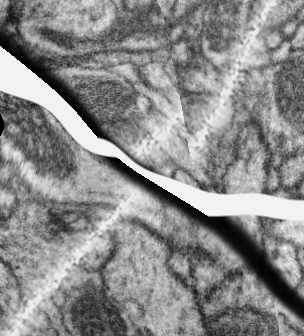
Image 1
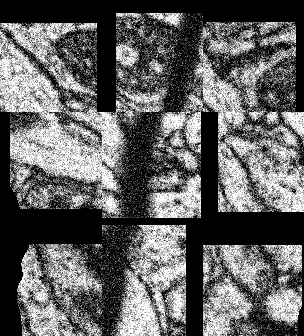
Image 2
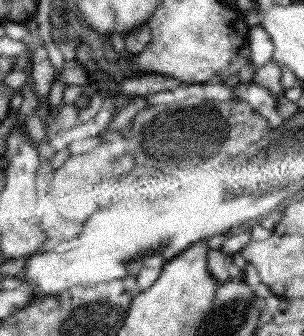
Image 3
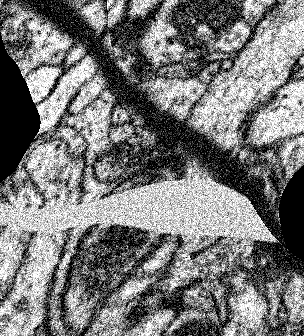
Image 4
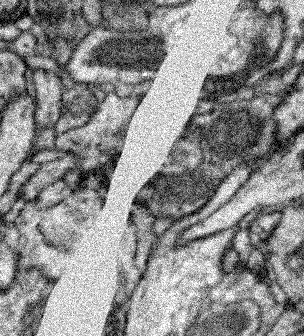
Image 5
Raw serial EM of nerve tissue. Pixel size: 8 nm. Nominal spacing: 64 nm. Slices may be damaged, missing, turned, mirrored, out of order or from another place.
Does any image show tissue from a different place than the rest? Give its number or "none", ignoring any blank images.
none

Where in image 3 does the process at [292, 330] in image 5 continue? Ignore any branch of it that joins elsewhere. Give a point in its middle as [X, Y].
[288, 311]

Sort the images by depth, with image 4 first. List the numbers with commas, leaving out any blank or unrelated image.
4, 2, 5, 1, 3

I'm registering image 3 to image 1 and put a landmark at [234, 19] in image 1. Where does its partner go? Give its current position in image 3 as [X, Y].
[53, 18]

